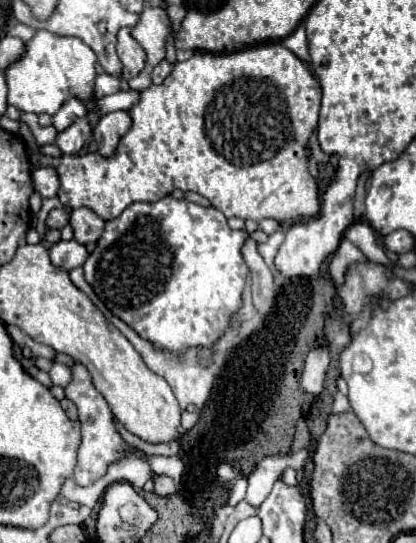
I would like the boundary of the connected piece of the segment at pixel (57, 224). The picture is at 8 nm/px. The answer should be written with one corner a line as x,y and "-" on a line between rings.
53,209
49,213
49,217
45,219
45,225
49,229
63,229
67,223
69,223
69,215
67,215
65,209

